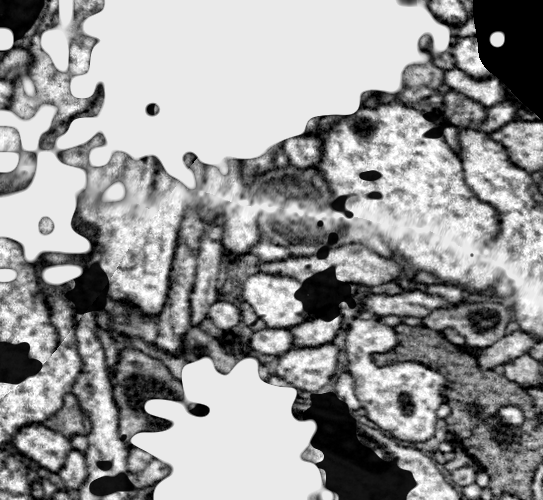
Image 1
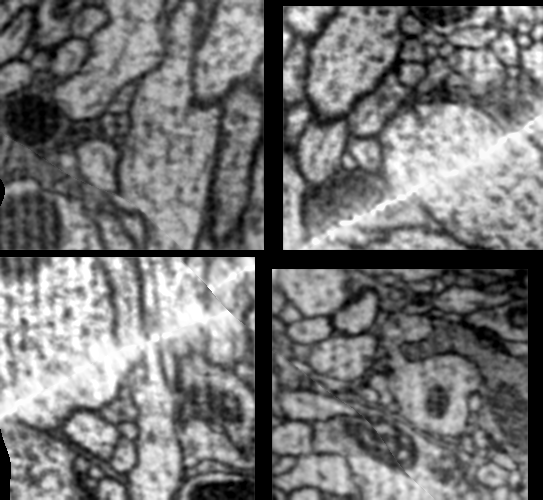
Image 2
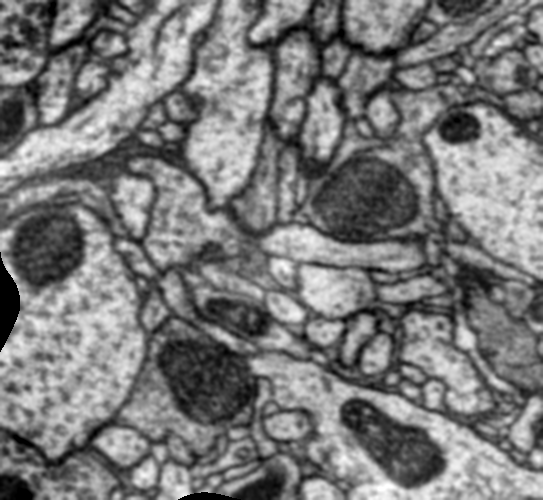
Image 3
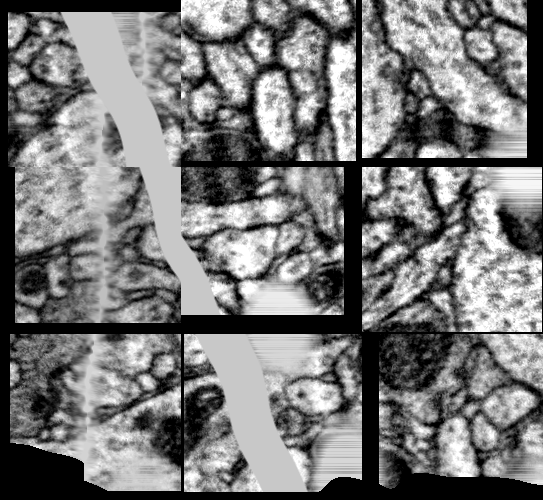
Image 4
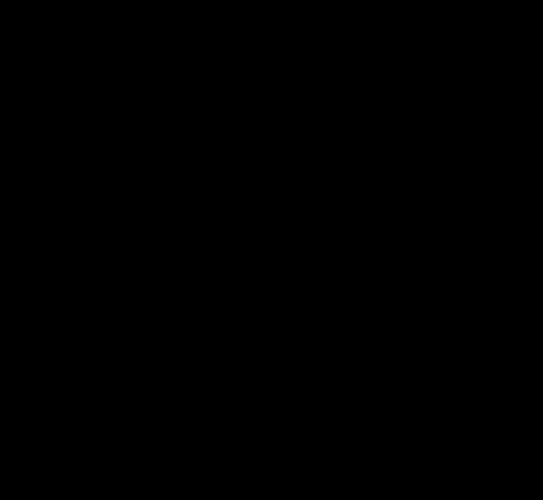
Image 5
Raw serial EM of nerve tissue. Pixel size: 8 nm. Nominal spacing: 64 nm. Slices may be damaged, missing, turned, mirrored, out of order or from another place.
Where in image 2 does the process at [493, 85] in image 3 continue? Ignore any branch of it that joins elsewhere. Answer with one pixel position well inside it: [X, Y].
[486, 75]

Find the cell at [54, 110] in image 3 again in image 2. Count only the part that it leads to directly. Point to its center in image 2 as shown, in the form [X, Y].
[11, 79]

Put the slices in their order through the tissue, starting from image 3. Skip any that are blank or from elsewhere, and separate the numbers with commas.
3, 4, 1, 2

